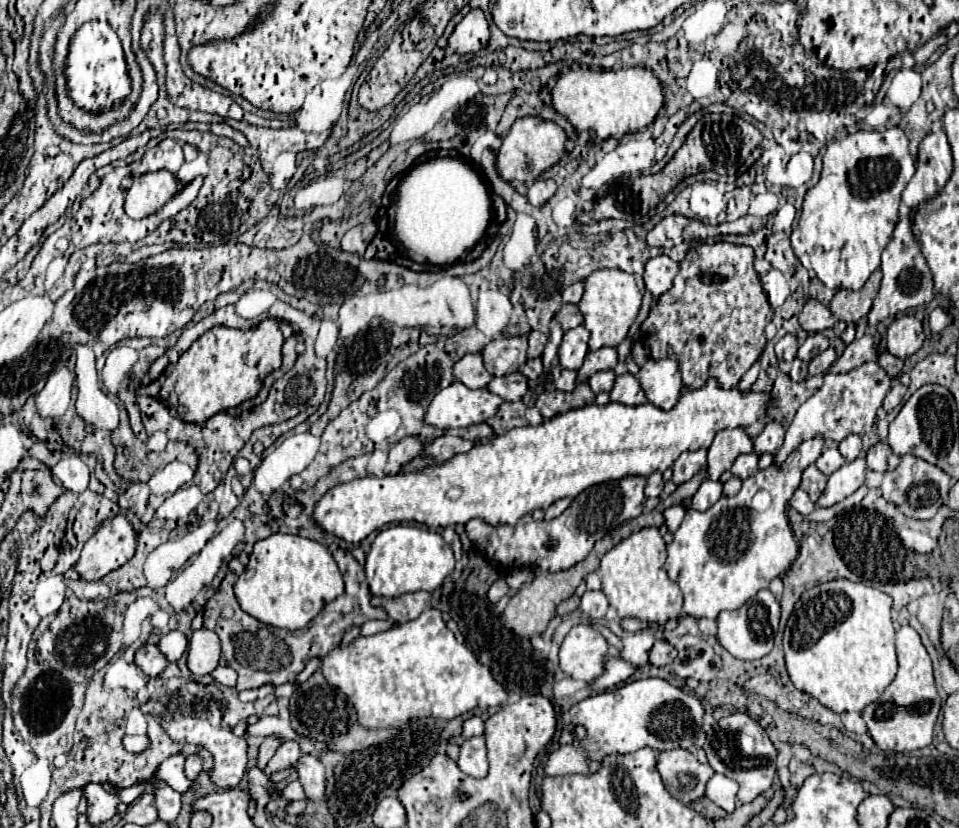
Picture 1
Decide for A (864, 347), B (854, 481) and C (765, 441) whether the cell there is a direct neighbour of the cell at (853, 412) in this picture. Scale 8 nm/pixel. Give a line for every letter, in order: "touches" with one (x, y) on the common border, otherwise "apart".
A: touches (851, 368)
B: apart
C: touches (782, 444)

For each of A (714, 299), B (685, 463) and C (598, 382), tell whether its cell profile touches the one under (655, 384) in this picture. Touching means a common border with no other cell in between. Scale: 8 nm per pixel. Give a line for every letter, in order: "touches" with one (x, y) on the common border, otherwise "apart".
A: touches (677, 366)
B: apart
C: apart

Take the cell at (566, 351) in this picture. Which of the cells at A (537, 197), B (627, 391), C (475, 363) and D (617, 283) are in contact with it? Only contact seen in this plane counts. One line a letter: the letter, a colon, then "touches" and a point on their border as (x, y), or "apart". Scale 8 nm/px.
A: apart
B: apart
C: apart
D: touches (588, 335)

